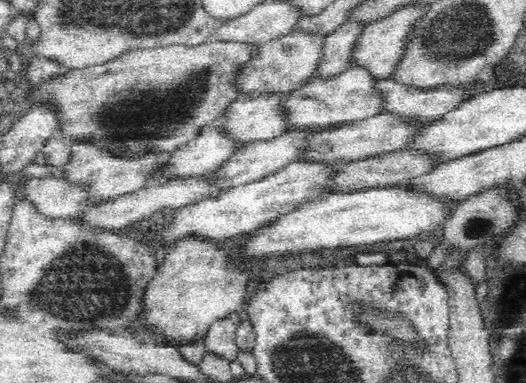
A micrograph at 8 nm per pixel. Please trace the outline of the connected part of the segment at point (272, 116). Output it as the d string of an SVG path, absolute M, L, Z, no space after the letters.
M239 93L237 98L227 106L223 112L225 115L225 124L216 127L219 132L227 139L231 139L231 144L235 148L243 148L250 142L268 141L285 133L283 116L280 116L279 102L287 98L289 93L271 94L271 93L251 93L242 95Z

